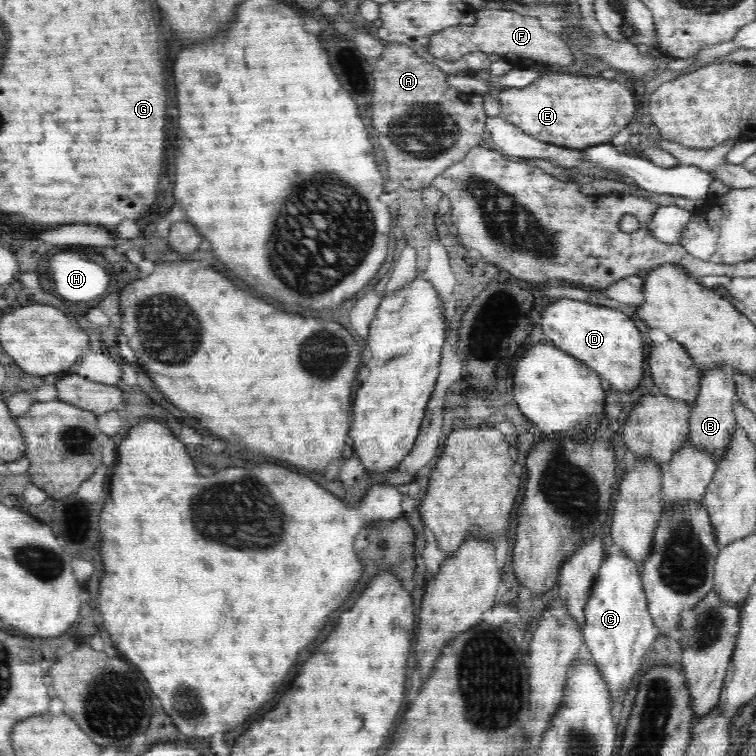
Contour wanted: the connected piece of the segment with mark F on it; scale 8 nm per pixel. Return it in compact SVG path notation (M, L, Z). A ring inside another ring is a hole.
M481 7L476 11L475 21L470 26L472 36L429 36L426 44L428 52L436 58L455 61L472 51L499 54L516 68L534 66L536 64L552 67L568 66L574 60L572 49L559 34L544 29L538 17L520 15L510 10Z

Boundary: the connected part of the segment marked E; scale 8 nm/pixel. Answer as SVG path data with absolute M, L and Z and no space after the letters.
M550 71L540 75L532 84L524 88L506 88L498 94L501 110L499 117L521 128L526 134L547 143L582 150L595 144L608 143L615 134L626 128L639 112L639 98L624 85L601 76L585 77Z

